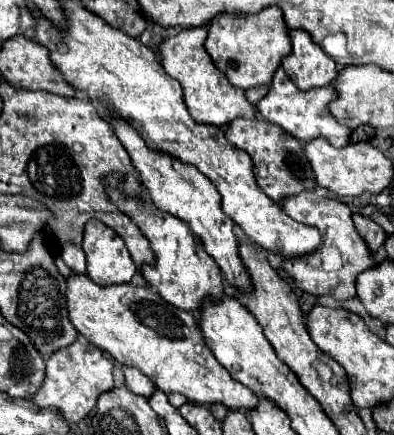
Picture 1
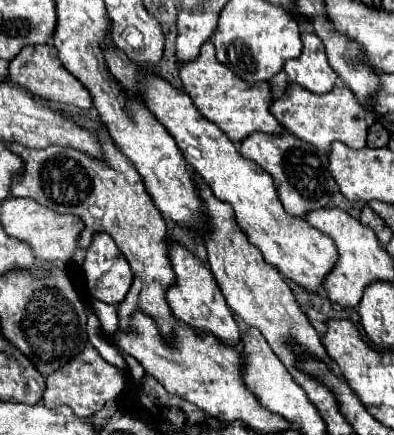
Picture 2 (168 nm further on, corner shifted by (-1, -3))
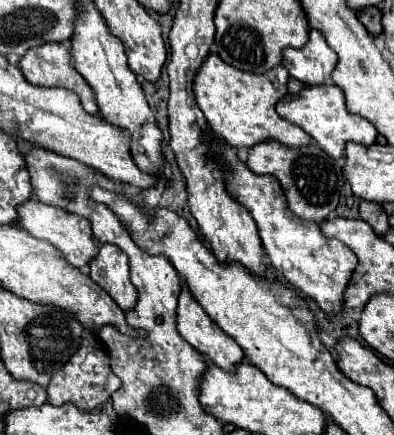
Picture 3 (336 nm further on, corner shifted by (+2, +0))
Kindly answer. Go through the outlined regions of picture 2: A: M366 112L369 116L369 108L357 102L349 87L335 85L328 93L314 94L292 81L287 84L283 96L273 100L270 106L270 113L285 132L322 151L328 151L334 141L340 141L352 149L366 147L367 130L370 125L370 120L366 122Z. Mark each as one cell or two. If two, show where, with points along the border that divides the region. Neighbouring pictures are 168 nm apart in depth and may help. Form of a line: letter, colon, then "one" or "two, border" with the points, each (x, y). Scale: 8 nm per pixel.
A: one

